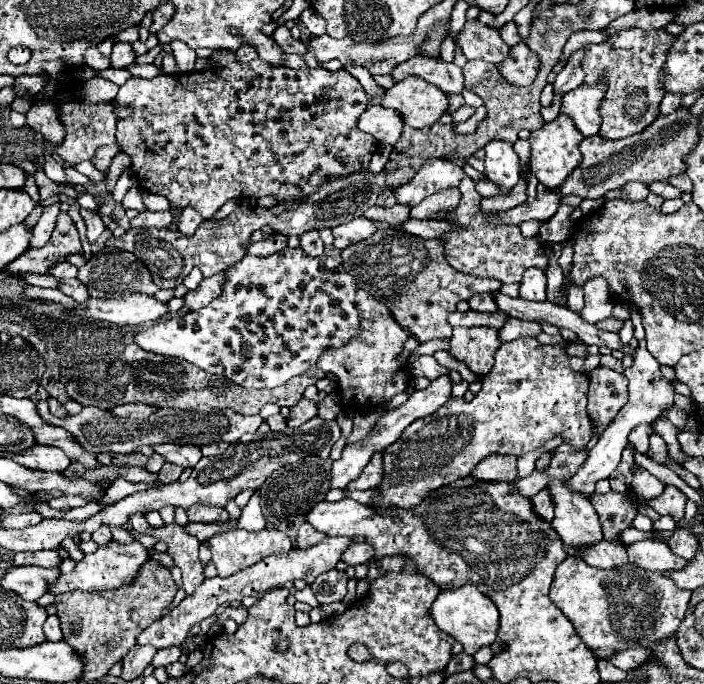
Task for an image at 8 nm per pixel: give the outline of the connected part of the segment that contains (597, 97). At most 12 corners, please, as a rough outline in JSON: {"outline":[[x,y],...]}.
{"outline":[[583,84],[563,96],[567,114],[583,136],[599,134],[597,108],[605,84]]}

